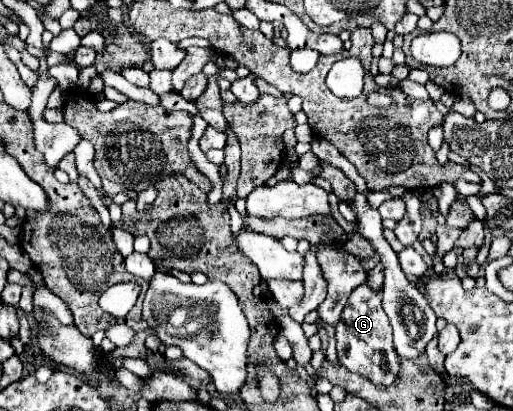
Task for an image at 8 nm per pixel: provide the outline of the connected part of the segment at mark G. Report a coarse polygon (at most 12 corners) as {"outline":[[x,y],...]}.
{"outline":[[355,288],[335,326],[345,368],[381,386],[399,356],[379,292]]}

